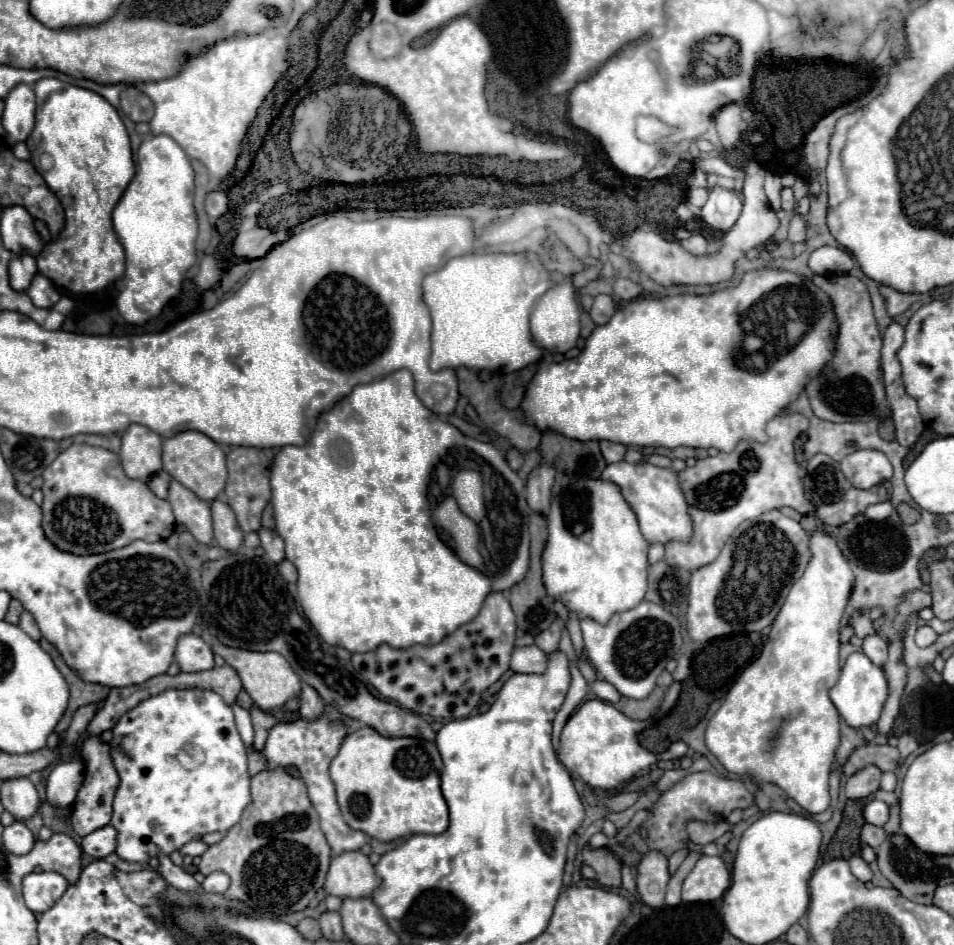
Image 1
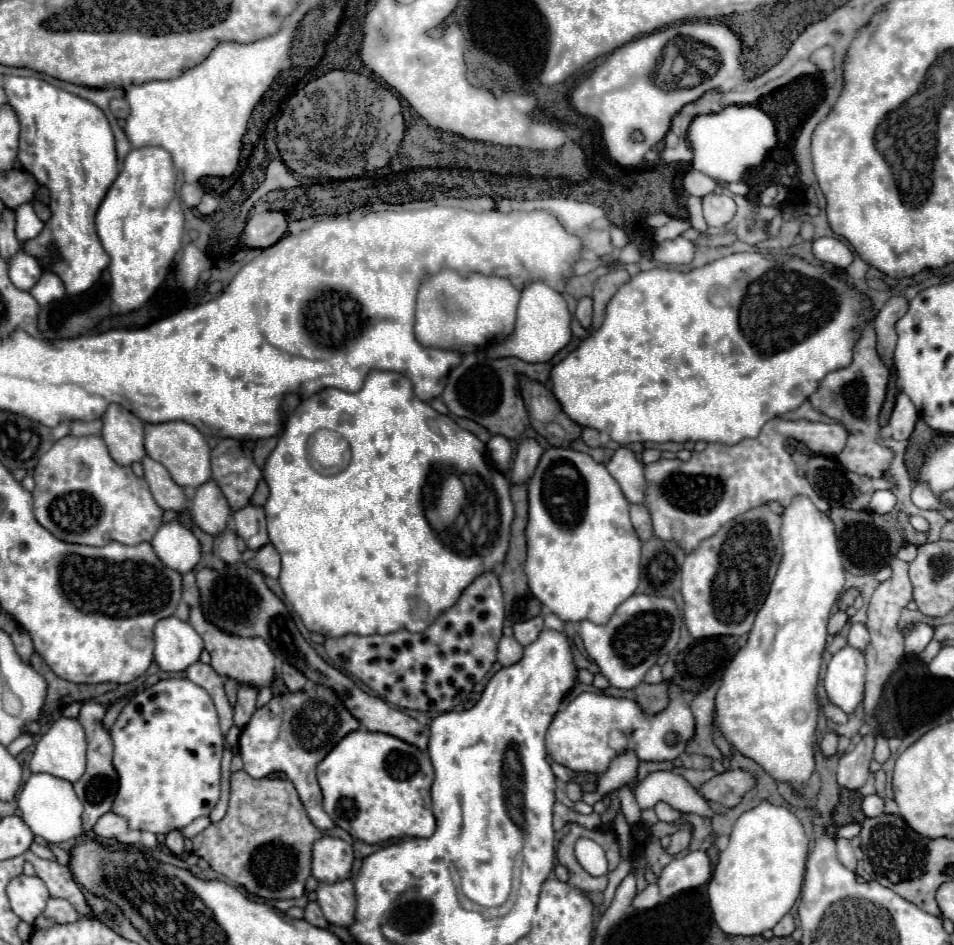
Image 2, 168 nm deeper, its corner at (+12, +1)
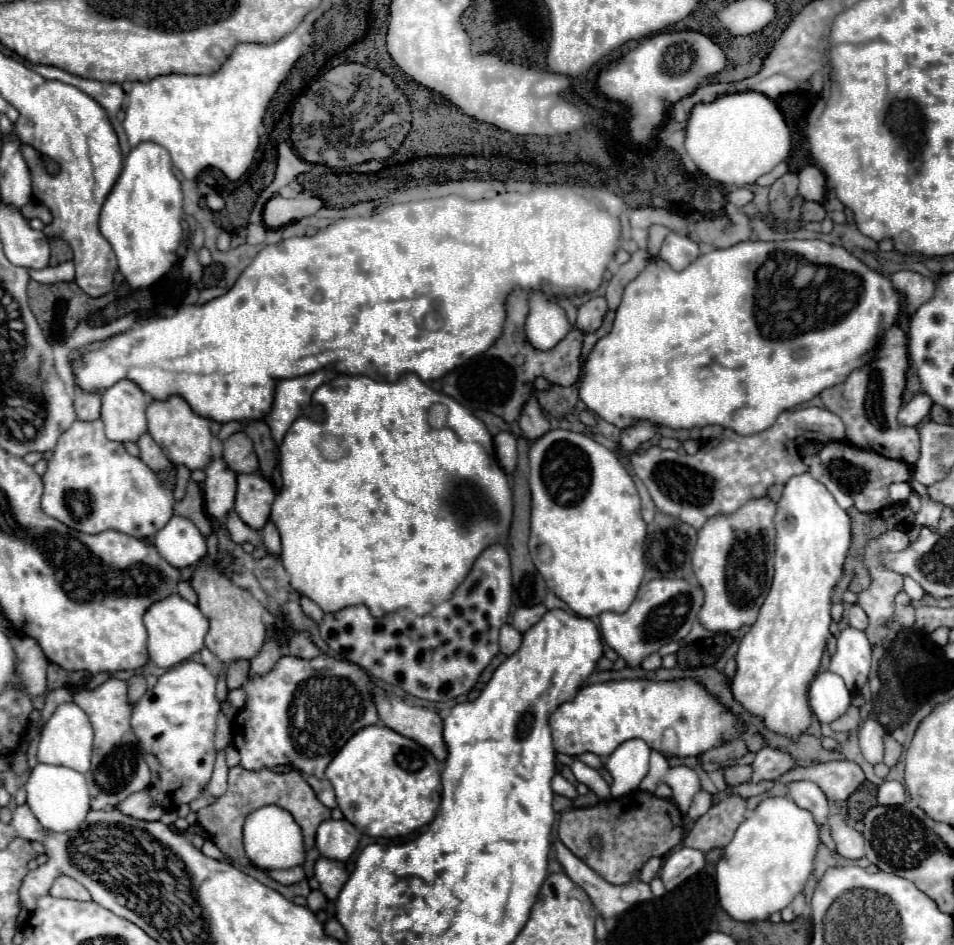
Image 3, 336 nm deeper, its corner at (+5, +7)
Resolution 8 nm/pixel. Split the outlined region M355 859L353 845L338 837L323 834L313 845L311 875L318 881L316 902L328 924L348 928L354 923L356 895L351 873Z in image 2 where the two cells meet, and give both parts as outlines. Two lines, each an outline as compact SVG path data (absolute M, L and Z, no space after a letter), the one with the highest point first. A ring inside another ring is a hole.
M323 834L313 845L311 875L325 883L352 878L355 859L351 843Z
M352 878L336 883L318 882L316 902L328 924L348 928L354 923L356 895Z

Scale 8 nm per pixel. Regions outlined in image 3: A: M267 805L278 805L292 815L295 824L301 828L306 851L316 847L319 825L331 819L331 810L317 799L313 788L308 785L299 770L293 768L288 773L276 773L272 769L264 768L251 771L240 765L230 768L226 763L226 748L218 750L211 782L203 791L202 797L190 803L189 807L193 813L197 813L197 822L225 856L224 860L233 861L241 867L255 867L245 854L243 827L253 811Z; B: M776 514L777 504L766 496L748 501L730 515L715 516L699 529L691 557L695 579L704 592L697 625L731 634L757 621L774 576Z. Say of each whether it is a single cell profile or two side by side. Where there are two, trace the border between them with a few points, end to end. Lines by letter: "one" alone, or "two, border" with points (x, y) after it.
A: two, border (230, 768), (227, 771), (226, 791), (211, 804), (204, 806), (196, 812)
B: one

